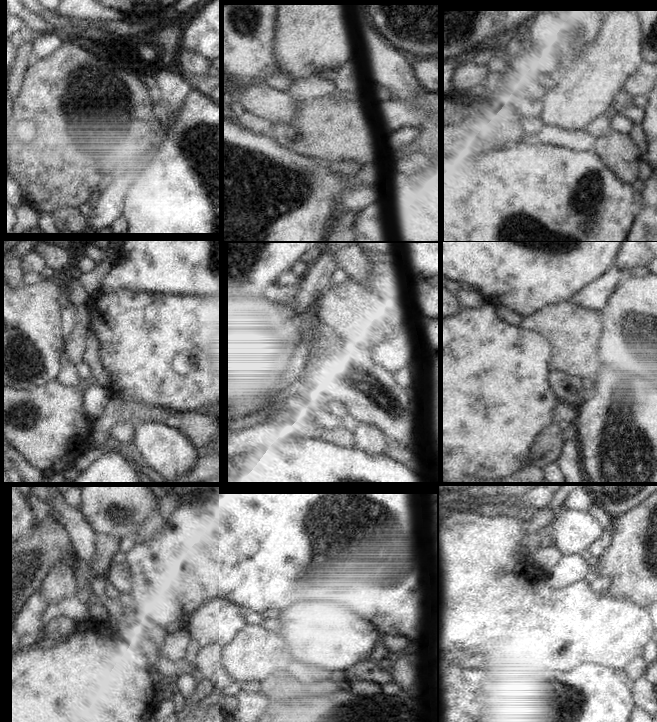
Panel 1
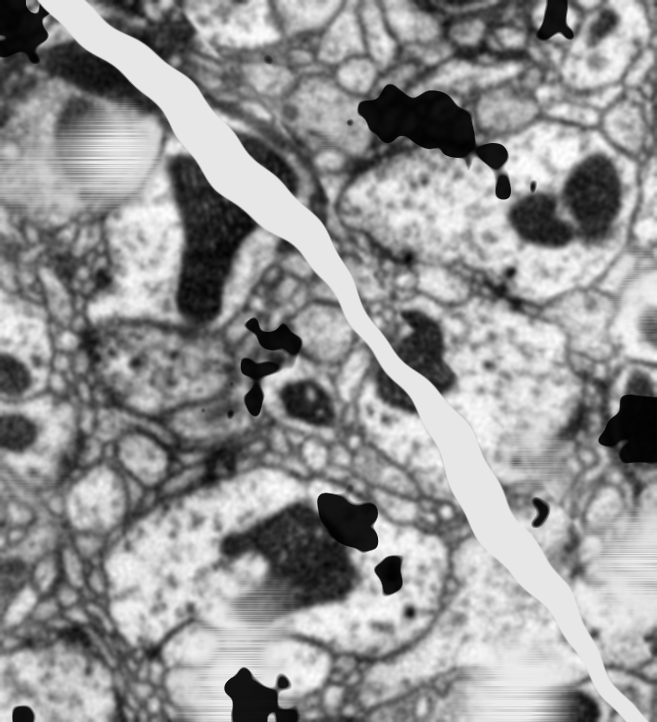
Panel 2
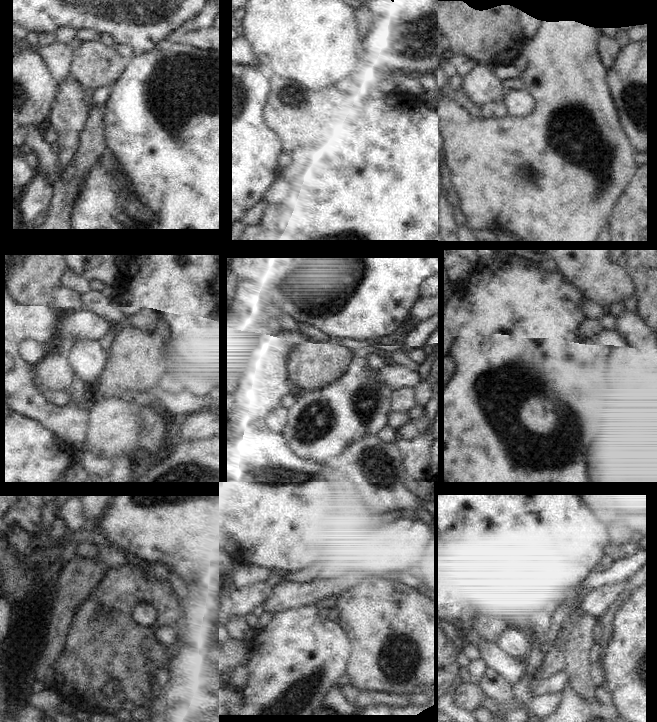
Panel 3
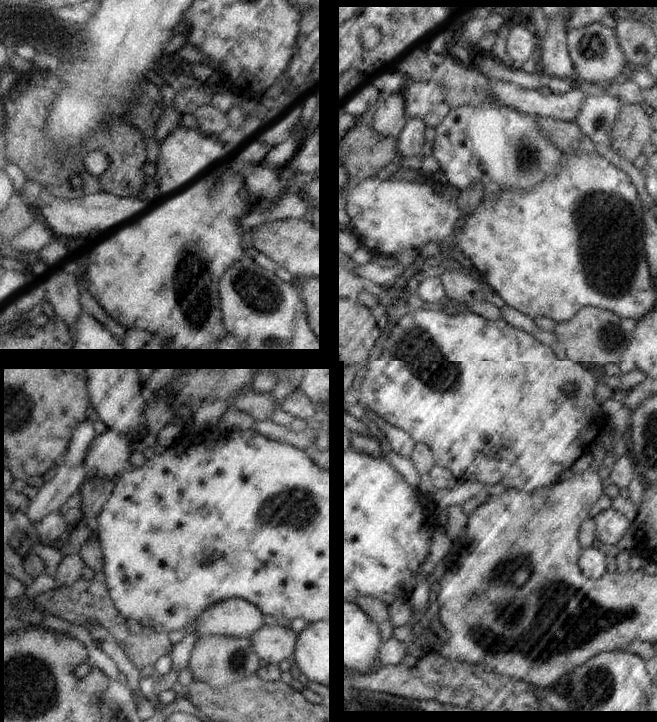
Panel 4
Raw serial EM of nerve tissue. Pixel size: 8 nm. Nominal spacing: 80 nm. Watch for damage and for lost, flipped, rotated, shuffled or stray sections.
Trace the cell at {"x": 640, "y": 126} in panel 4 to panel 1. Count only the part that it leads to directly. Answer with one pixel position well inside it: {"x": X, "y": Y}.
{"x": 616, "y": 150}

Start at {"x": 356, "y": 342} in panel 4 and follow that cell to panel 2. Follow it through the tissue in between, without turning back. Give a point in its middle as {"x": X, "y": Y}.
{"x": 325, "y": 331}

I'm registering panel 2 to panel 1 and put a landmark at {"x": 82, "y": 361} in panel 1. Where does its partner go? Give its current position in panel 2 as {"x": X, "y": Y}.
{"x": 69, "y": 377}

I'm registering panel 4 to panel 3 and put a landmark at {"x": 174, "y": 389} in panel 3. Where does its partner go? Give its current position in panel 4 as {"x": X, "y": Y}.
{"x": 306, "y": 164}

